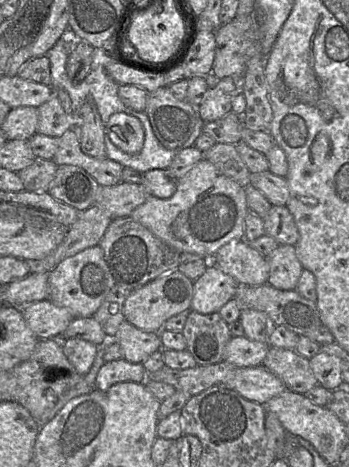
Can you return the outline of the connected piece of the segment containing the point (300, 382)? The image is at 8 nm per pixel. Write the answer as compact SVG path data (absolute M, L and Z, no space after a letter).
M270 347L262 365L282 380L287 391L305 395L318 385L310 361L295 350Z

